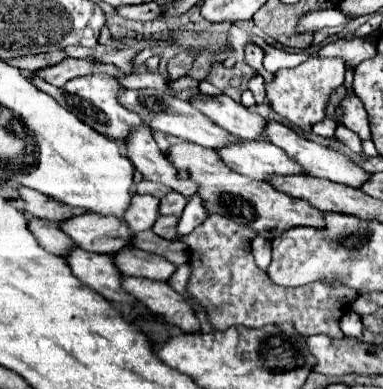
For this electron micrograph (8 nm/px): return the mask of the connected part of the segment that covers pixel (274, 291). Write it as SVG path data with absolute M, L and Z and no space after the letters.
M208 213L206 219L192 231L188 233L188 237L178 237L178 241L188 245L190 251L190 265L192 265L192 277L188 279L188 295L206 311L210 325L214 331L224 331L232 325L244 325L244 327L264 327L266 323L284 323L284 321L292 321L298 329L298 333L310 337L310 335L318 335L324 333L332 339L342 337L340 333L340 319L352 311L352 303L360 297L360 293L356 293L354 289L348 289L346 285L328 285L328 283L308 283L304 287L280 287L276 283L272 283L266 275L266 271L258 269L254 263L252 253L244 253L235 257L232 253L222 251L250 251L248 241L252 241L256 237L256 233L252 233L252 229L244 229L242 225L236 225L232 219L218 215L218 213Z

